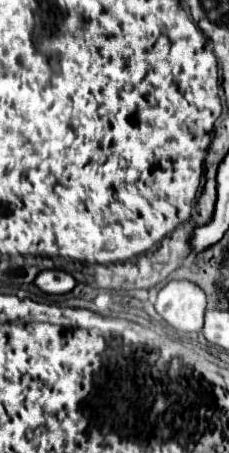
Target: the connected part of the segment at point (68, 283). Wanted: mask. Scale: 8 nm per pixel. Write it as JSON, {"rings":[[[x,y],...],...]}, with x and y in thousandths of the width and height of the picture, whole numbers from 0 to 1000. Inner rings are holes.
{"rings":[[[183,596],[148,614],[148,627],[201,649],[288,649],[332,631],[332,618],[288,596]]]}

